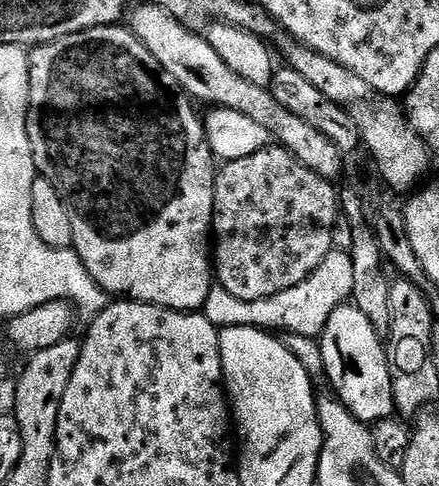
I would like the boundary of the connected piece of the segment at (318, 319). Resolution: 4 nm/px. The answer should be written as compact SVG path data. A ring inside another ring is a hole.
M333 249L323 260L323 264L319 264L319 268L315 268L315 272L311 272L311 276L303 280L303 284L295 284L295 288L287 288L287 292L279 292L263 300L238 300L236 296L231 296L231 292L227 292L227 288L215 284L209 289L203 313L218 328L254 326L260 330L280 332L282 335L298 334L301 338L316 339L325 331L327 320L331 320L331 312L352 299L354 288L355 275L351 269L351 256Z

